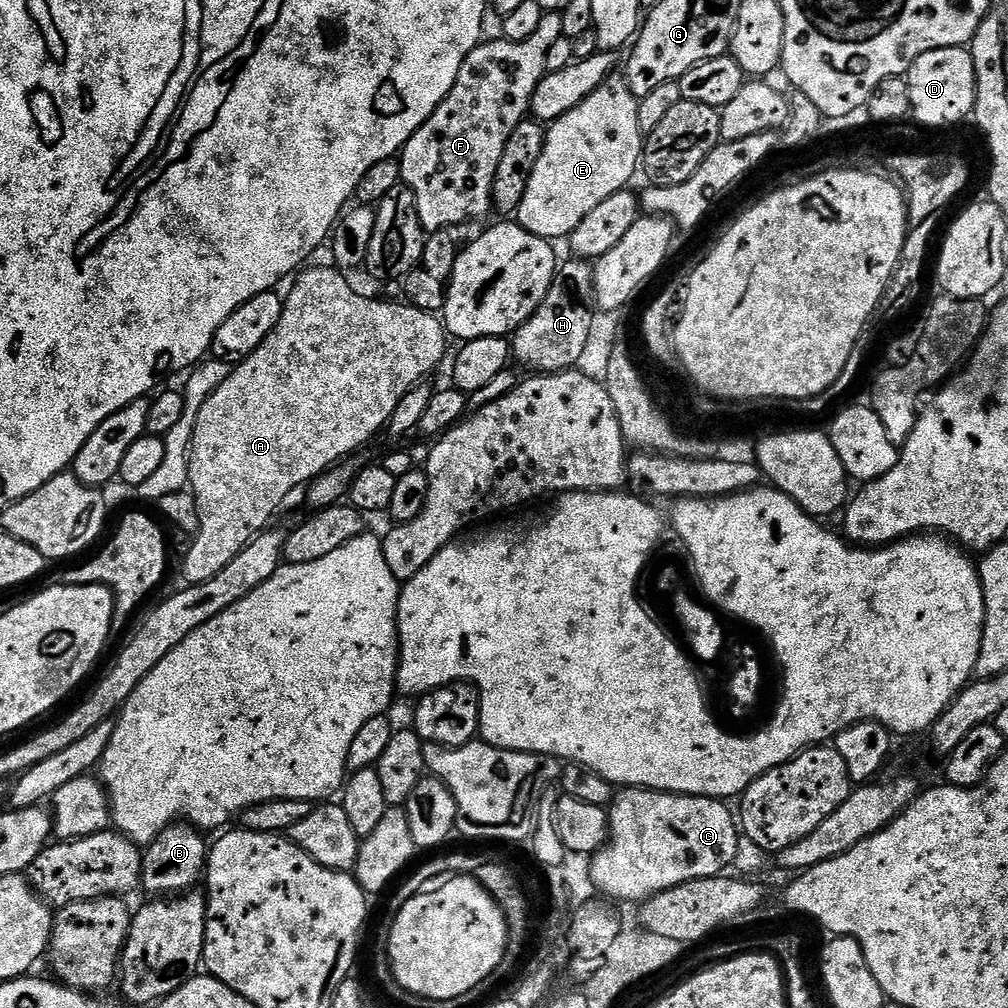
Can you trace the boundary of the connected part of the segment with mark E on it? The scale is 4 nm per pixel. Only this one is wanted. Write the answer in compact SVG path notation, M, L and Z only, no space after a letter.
M613 74L604 81L604 84L598 86L596 90L588 98L582 102L578 102L578 106L574 106L574 110L570 110L566 114L562 114L562 118L551 121L547 125L544 133L544 145L538 154L538 162L534 162L534 170L530 174L530 182L526 182L526 194L522 198L522 206L518 206L515 212L515 219L530 234L538 234L544 240L559 242L560 239L571 237L573 230L578 226L578 222L582 222L582 218L586 218L586 214L590 214L590 210L594 210L600 203L606 202L606 198L610 198L610 194L618 194L625 191L629 187L628 184L632 180L632 175L638 172L642 164L642 153L644 150L645 133L640 131L638 126L638 106L640 101L634 93L626 86L626 82L619 75Z

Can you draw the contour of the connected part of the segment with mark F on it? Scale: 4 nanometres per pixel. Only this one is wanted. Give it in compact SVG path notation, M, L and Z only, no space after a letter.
M548 10L534 34L522 42L497 38L477 44L462 62L450 94L404 143L398 156L399 179L414 190L425 233L452 230L455 224L480 220L493 211L492 183L502 150L506 150L510 134L529 115L534 90L546 74L546 54L563 35L560 12Z

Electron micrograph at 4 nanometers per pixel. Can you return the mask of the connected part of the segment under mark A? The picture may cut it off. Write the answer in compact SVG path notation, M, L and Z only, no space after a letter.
M332 266L312 268L309 272L303 272L301 271L295 277L295 280L297 279L296 289L286 296L282 318L278 322L278 326L274 326L274 330L266 338L266 342L262 342L262 346L258 346L258 350L254 350L254 354L250 354L250 358L235 365L229 371L226 382L222 382L222 386L218 386L218 390L214 390L214 394L210 394L210 398L206 398L206 402L202 402L202 410L198 410L196 429L192 435L192 457L188 459L188 482L190 491L195 494L198 502L200 529L193 538L194 547L191 549L191 553L182 559L185 585L205 584L210 578L214 578L214 574L218 574L218 570L226 570L226 566L230 566L230 562L234 562L234 558L239 552L271 525L268 523L271 522L272 515L279 510L280 503L295 488L303 489L305 485L328 471L329 468L347 461L351 457L348 455L358 451L367 440L374 439L379 432L382 432L388 419L394 414L394 406L398 406L398 402L402 402L404 395L414 385L428 378L428 375L444 360L444 351L447 350L450 340L439 315L424 312L412 307L407 302L389 302L384 298L371 300L370 297L355 292L348 285L347 278L344 277L347 275Z

